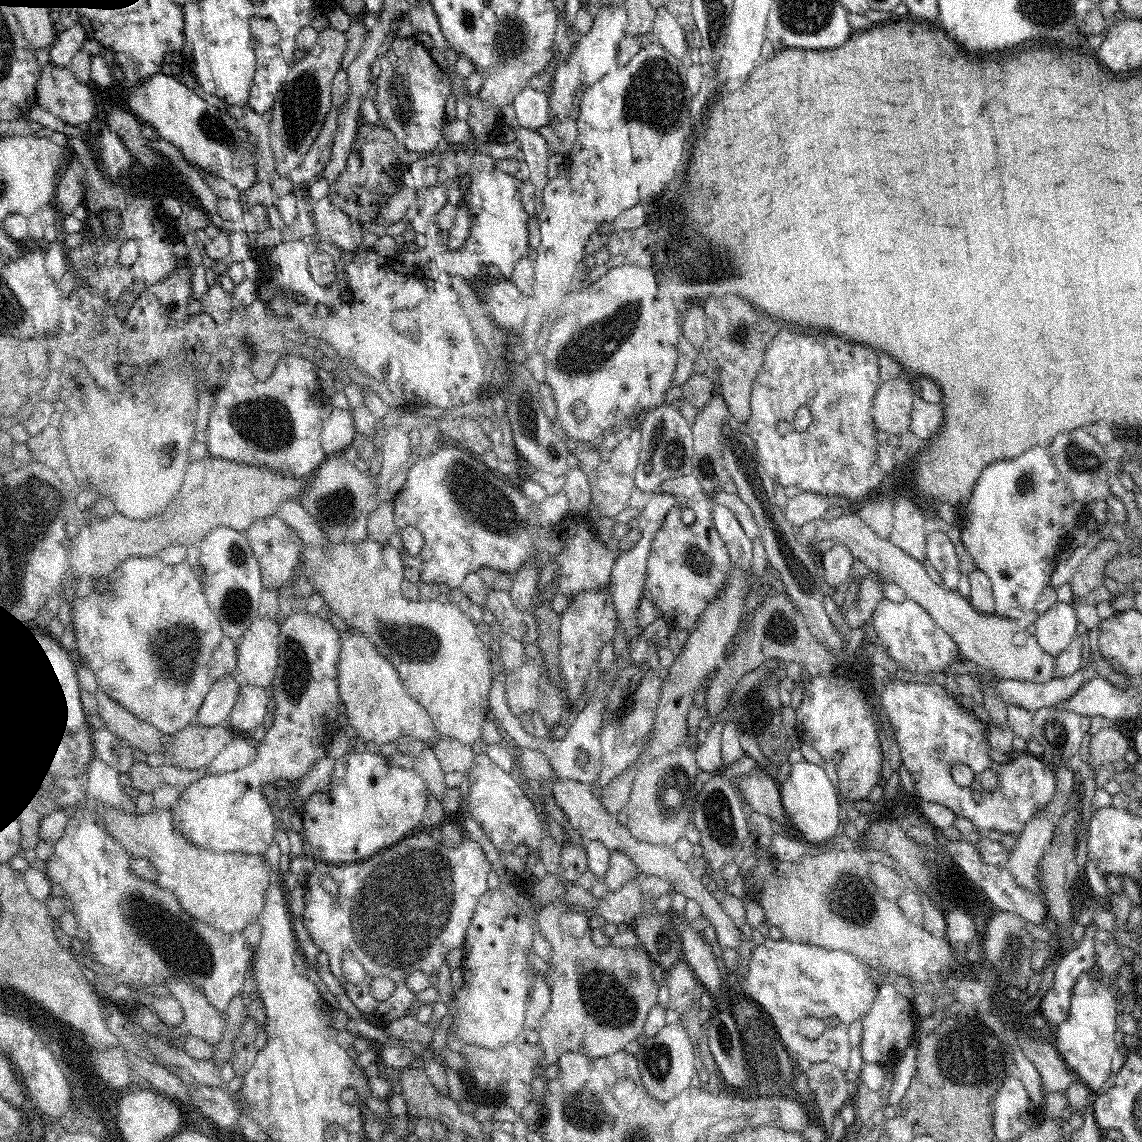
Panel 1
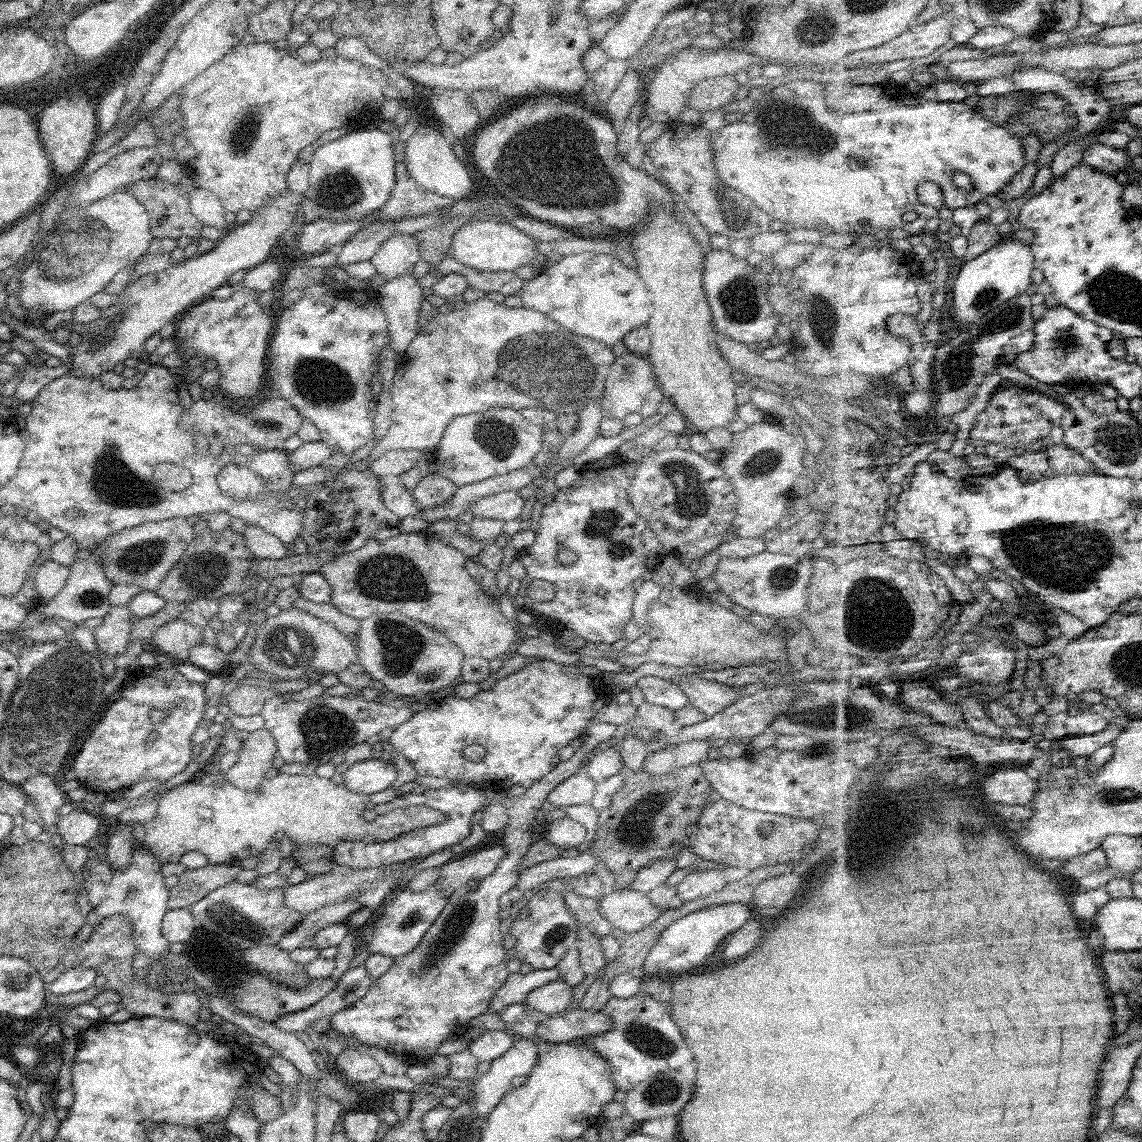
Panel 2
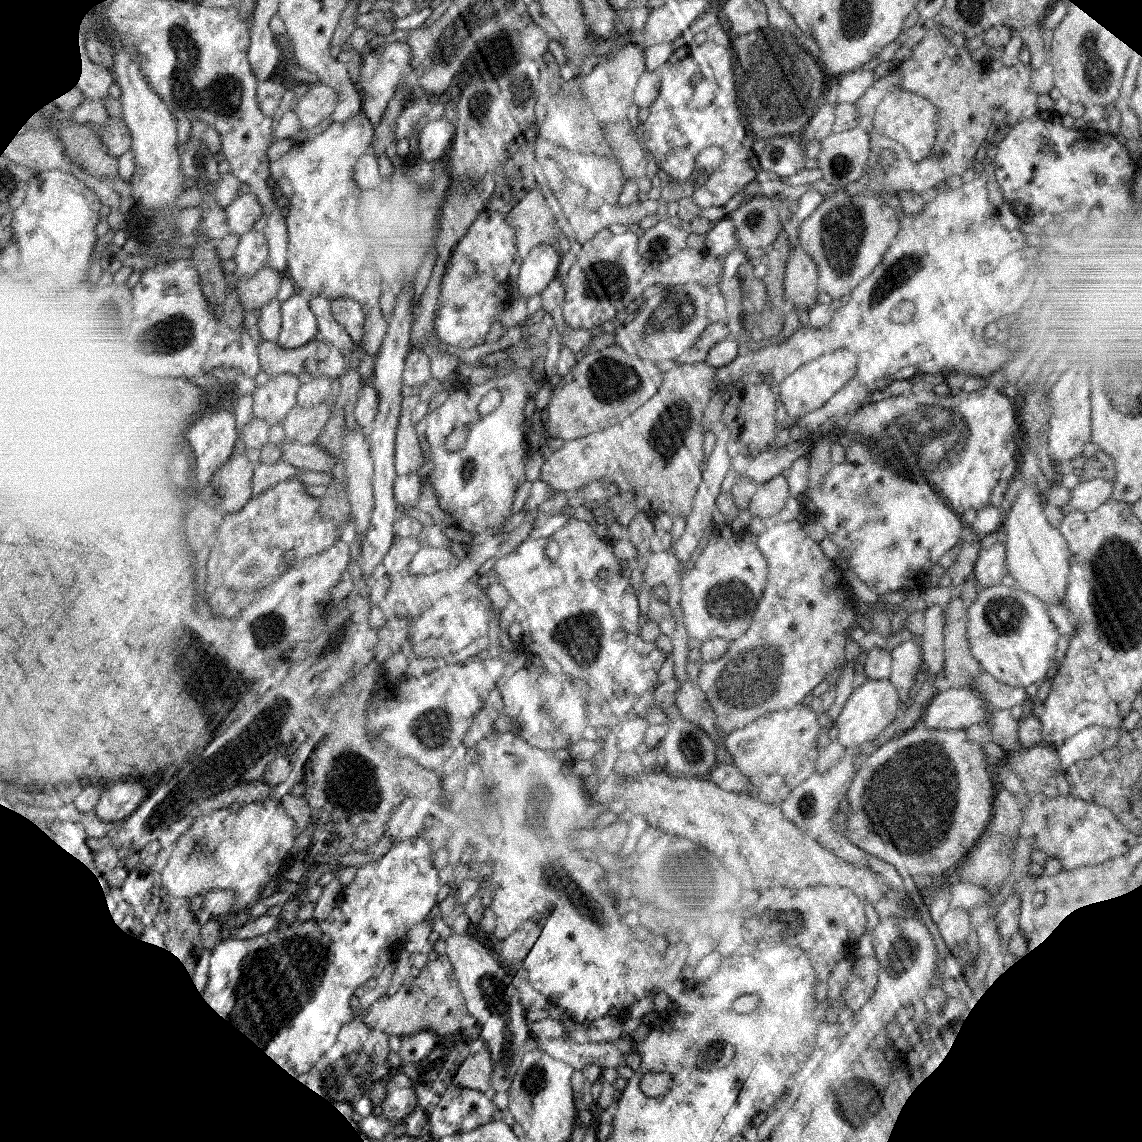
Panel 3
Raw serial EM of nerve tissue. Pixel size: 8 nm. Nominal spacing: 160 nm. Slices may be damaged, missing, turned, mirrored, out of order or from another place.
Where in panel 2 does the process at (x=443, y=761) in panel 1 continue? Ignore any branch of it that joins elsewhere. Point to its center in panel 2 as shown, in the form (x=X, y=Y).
(x=392, y=464)

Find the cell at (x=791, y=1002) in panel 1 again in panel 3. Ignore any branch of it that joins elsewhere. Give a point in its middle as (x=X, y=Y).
(x=675, y=132)

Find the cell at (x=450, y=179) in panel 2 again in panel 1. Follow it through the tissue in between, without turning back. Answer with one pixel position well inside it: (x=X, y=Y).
(x=218, y=706)

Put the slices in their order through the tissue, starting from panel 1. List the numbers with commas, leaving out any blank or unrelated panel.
1, 3, 2

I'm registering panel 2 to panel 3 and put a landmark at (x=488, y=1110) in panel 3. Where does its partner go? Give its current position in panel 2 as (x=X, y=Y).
(x=1048, y=306)

